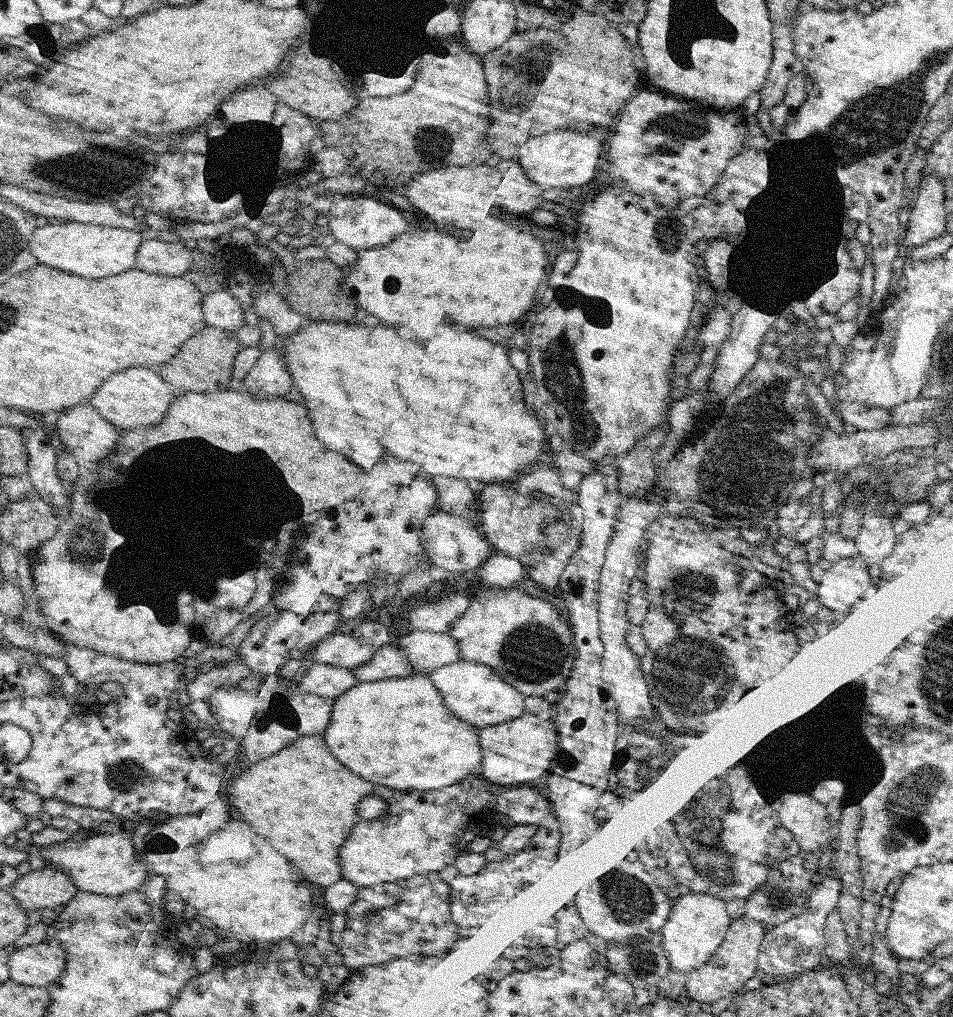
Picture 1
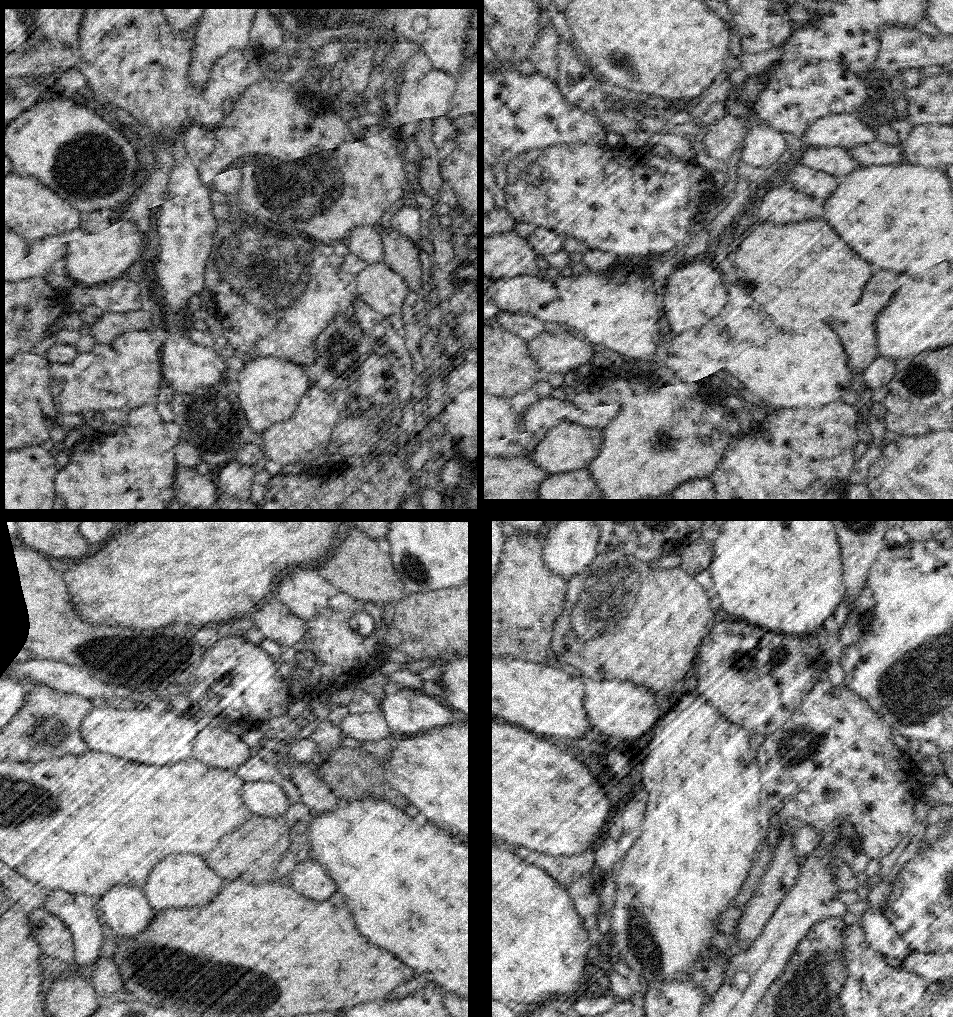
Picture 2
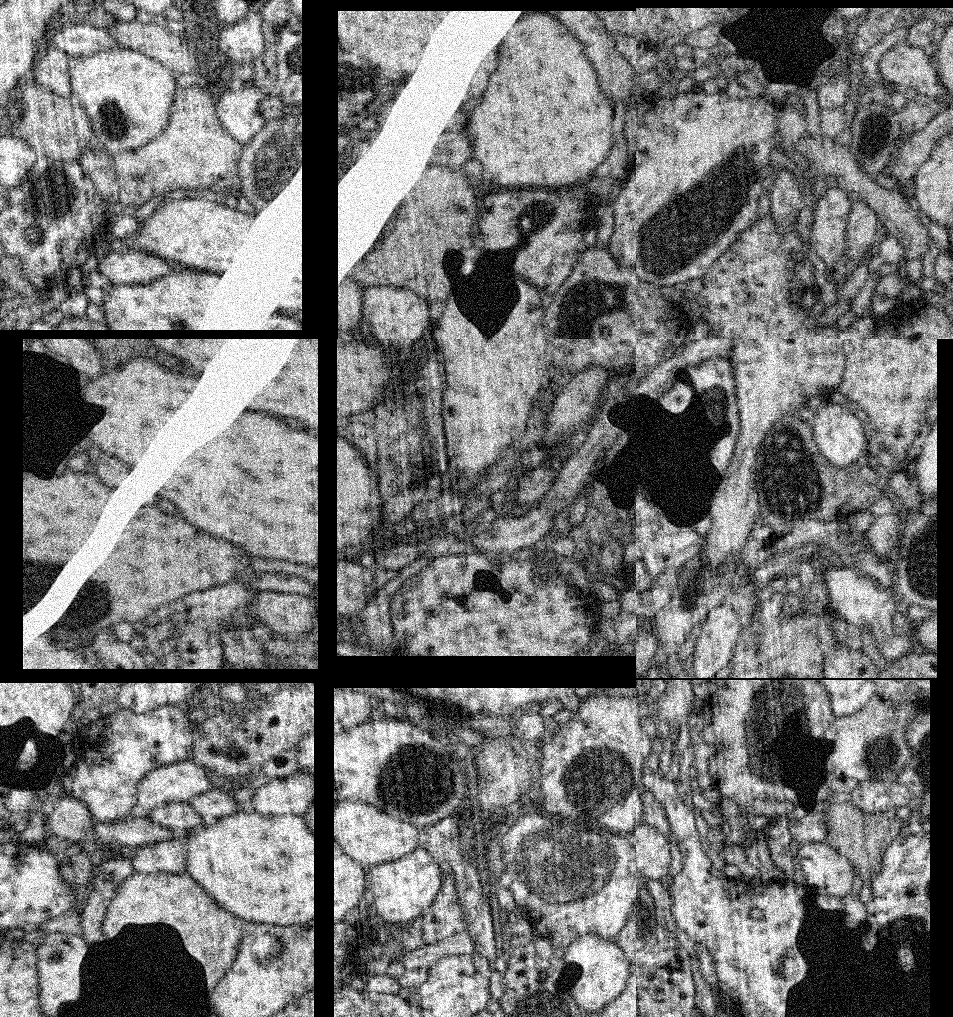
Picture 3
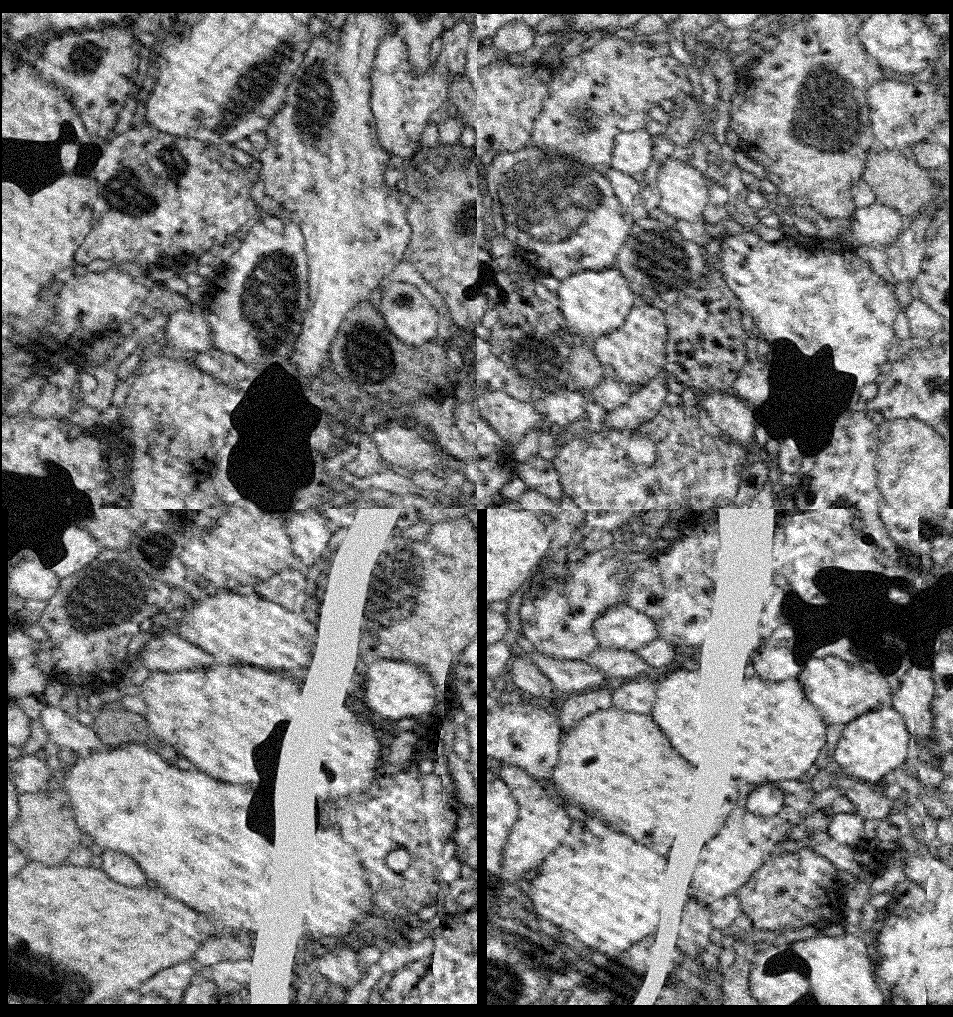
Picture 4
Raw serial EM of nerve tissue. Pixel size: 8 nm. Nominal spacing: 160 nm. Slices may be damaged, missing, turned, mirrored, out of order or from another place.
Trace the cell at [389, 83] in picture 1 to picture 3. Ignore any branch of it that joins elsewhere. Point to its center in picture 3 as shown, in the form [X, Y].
[129, 97]

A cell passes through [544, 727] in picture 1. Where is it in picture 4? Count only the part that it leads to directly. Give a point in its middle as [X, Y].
[874, 745]

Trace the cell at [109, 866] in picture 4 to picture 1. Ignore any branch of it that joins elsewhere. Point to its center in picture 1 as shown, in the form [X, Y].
[271, 376]

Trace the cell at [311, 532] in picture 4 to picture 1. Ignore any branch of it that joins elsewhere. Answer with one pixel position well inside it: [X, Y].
[488, 22]

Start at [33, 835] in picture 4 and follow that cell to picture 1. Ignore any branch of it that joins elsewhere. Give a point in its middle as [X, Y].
[207, 363]

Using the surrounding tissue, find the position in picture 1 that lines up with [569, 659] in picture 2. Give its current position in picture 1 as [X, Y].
[475, 153]

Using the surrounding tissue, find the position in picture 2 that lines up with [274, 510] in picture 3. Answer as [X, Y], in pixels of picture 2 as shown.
[428, 922]

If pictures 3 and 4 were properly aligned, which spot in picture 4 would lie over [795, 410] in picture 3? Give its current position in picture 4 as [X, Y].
[373, 280]

